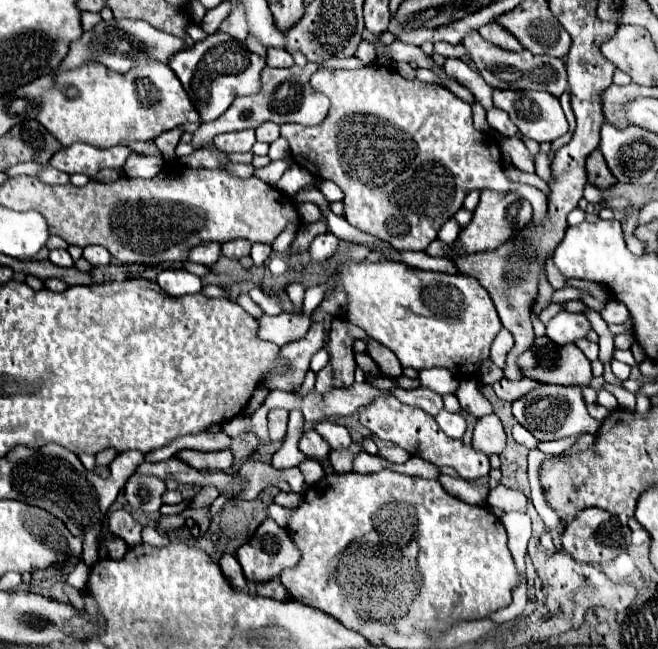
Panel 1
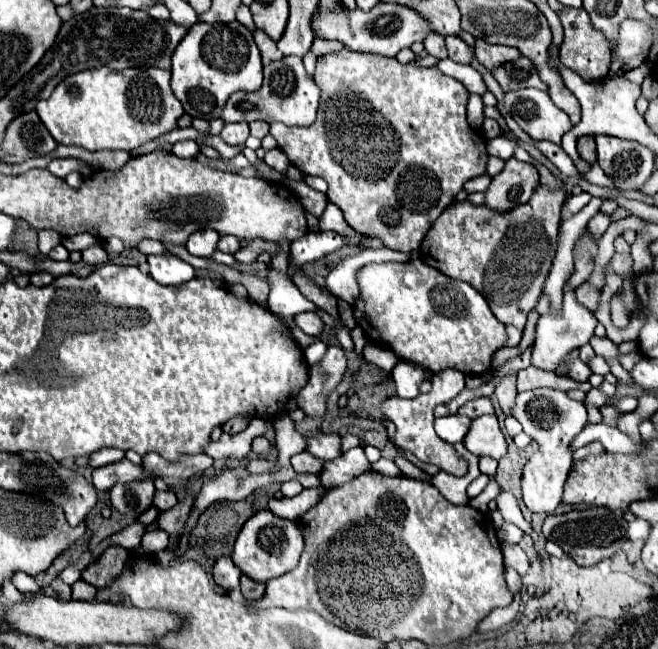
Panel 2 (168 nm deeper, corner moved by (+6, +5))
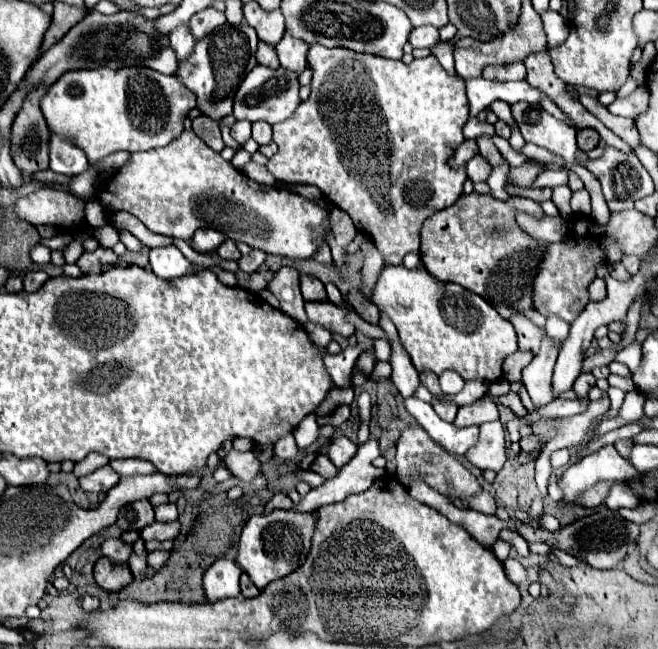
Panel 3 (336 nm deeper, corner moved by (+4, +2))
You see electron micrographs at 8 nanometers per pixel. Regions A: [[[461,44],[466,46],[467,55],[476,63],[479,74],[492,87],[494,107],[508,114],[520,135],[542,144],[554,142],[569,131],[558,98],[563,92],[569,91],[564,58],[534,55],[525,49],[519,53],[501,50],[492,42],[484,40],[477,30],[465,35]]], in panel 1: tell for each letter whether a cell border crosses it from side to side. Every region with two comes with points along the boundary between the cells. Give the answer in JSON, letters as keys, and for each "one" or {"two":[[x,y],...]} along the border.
{"A":{"two":[[493,89],[497,87],[500,89],[544,90],[557,97]]}}

